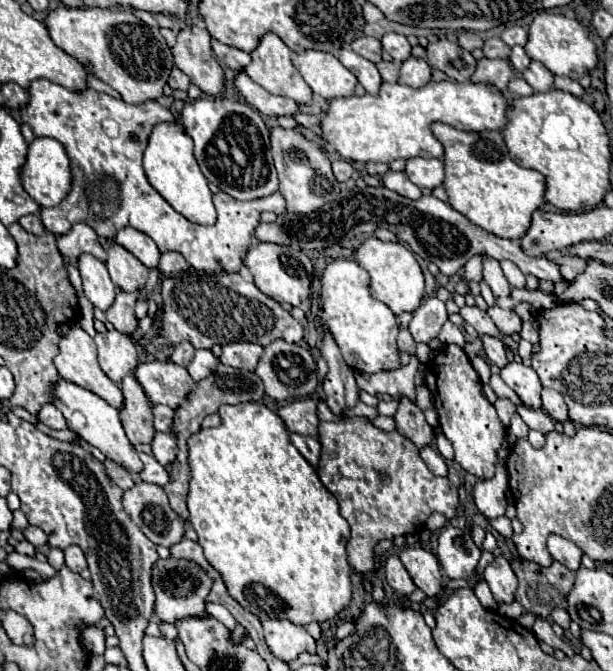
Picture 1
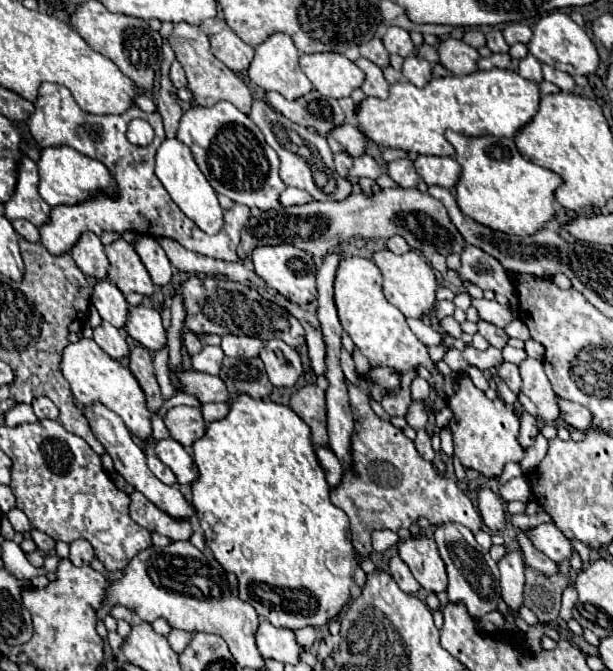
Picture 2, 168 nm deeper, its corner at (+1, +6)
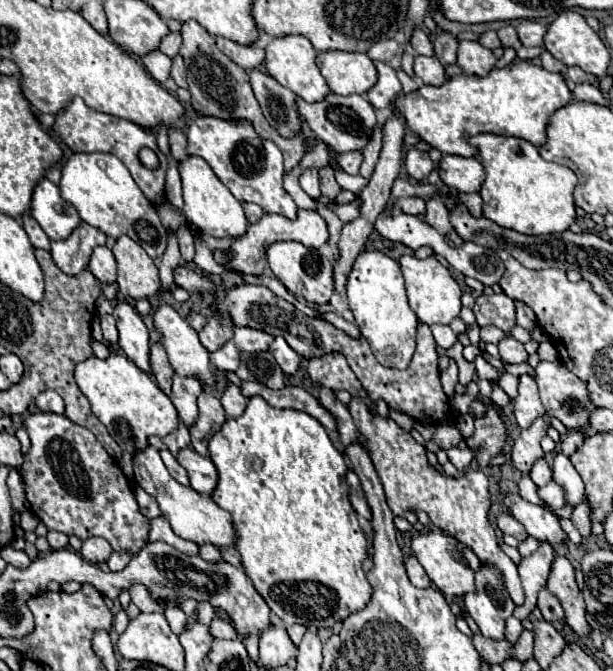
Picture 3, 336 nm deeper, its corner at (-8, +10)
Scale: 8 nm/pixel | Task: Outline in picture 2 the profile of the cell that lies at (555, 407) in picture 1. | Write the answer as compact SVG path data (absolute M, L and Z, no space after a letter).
M561 400L561 418L575 430L589 430L591 428L591 412L581 406L581 404L575 404L575 402L569 402L569 400Z

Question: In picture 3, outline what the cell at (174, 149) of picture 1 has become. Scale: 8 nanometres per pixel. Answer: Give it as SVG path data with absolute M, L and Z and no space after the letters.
M186 156L182 162L178 162L178 172L182 178L182 190L184 190L184 214L192 228L210 234L214 238L228 238L228 236L242 236L246 234L248 220L242 210L242 202L236 200L230 190L216 178L216 174L210 170L206 160L198 156Z

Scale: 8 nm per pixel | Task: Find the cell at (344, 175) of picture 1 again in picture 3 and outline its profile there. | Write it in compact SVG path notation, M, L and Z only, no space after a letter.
M346 152L346 154L340 154L338 164L342 166L344 172L356 176L356 174L358 174L358 168L360 168L360 164L362 164L362 154L360 154L360 152Z

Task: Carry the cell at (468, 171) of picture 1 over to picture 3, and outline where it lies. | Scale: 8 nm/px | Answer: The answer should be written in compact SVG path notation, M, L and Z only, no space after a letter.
M476 134L468 138L470 146L478 148L478 160L484 166L486 178L480 188L484 200L482 212L488 220L502 228L512 228L522 234L552 234L564 232L576 218L572 190L576 174L568 166L544 160L536 146L522 138L508 138L498 134Z

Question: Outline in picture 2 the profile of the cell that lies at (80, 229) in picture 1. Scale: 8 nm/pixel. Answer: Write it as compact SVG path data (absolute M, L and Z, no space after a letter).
M85 232L79 242L71 250L71 258L79 266L79 270L85 276L91 276L95 280L103 280L109 270L109 260L103 252L103 244L95 234Z

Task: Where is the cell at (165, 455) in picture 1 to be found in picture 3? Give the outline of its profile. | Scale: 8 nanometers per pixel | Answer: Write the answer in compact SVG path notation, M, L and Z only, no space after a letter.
M182 448L176 454L176 460L186 468L190 486L200 494L210 494L216 488L218 474L210 456L198 454L194 448Z

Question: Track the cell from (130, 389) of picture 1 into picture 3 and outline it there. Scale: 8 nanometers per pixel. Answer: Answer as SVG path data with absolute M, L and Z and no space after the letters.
M160 342L150 346L150 372L152 372L152 376L156 378L156 384L158 384L166 394L170 394L174 370L172 370L172 366L170 366L170 362L168 362L168 356L166 356L166 352L164 352L164 348L162 348Z

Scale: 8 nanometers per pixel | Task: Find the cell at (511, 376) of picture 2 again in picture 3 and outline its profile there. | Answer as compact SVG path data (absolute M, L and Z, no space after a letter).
M522 374L518 380L520 382L518 382L518 396L514 398L514 416L520 428L528 428L530 422L542 416L546 410L540 402L536 380L528 374Z

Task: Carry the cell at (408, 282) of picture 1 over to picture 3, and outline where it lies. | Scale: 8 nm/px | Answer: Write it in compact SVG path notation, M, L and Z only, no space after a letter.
M402 256L398 260L398 264L400 264L404 280L406 280L408 304L420 322L424 322L424 324L450 324L460 314L462 290L456 284L456 280L450 276L450 272L434 256L428 256L426 260L418 260L414 256Z

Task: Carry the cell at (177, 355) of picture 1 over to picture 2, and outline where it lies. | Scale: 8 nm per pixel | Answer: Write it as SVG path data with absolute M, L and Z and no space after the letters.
M185 332L185 336L183 336L183 346L187 348L187 352L189 352L191 356L203 350L203 342L201 342L199 336L193 334L193 332Z

